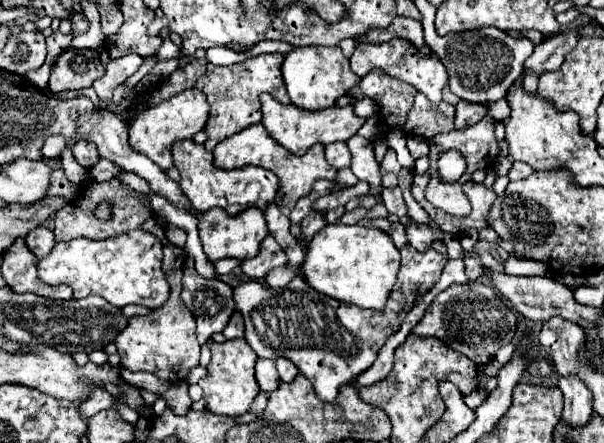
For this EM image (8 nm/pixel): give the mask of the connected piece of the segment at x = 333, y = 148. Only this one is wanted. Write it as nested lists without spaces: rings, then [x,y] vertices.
[[[332,142],[326,144],[326,162],[334,168],[346,168],[350,166],[350,152],[346,148],[346,142]]]

